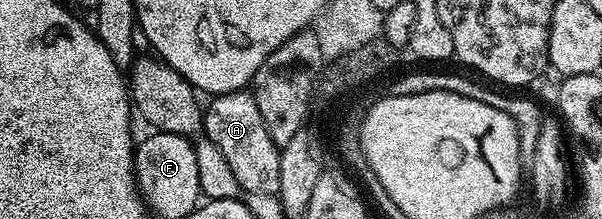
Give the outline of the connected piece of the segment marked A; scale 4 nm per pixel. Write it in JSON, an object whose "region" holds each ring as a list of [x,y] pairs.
{"region":[[[241,90],[215,97],[211,103],[203,109],[203,135],[218,146],[241,189],[245,193],[277,195],[281,149],[277,148],[266,130],[266,122],[258,112],[256,97],[251,91]]]}

